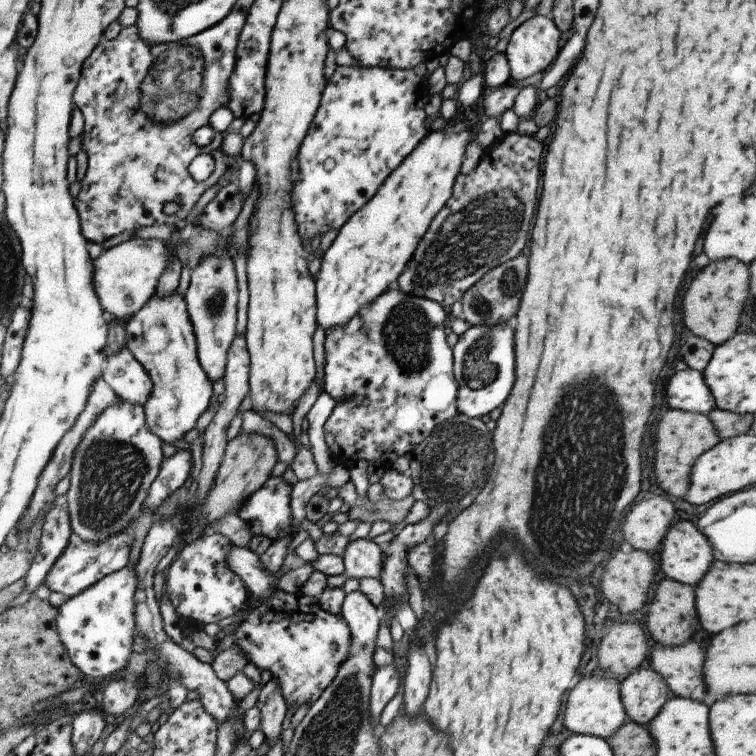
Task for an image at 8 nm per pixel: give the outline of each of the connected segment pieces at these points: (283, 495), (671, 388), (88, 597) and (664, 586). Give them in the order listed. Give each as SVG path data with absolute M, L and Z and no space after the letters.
M272 476L243 503L239 516L250 526L253 534L266 536L272 542L295 538L292 515L294 486L283 476Z
M687 366L667 380L665 402L669 404L669 409L699 412L705 416L715 408L702 374Z
M138 562L133 566L133 568L125 567L112 575L106 576L104 579L101 579L99 583L95 584L91 588L88 588L87 591L83 591L80 595L73 597L72 599L67 599L66 602L59 607L60 613L58 616L58 631L60 632L60 637L64 642L65 646L68 648L71 658L74 660L74 663L80 668L80 671L91 678L107 678L107 676L113 676L117 674L119 670L123 670L131 658L131 652L133 652L133 642L135 642L135 635L138 632L138 624L136 623L135 616L135 591L138 587L138 576L136 575L136 566Z
M661 577L656 584L655 592L652 592L645 618L653 643L666 647L686 643L699 628L694 602L692 587L667 577Z

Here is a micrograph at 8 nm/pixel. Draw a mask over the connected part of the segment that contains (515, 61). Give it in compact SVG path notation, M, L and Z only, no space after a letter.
M533 15L511 34L505 54L515 79L547 70L559 56L561 29L551 18Z

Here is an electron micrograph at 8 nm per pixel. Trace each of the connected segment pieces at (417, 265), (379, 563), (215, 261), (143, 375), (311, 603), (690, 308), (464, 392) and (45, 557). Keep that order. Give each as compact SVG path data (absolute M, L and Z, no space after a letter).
M517 131L508 133L501 141L486 149L479 166L471 174L459 176L459 184L455 183L454 186L455 196L447 202L447 208L443 208L443 212L435 217L414 259L395 285L405 294L431 299L449 311L487 272L517 258L529 242L529 232L535 220L543 154L545 148L541 142L532 136L521 136Z
M367 538L355 539L344 548L341 559L344 560L344 567L339 573L328 575L328 586L341 587L349 577L379 579L383 570L384 550L382 545Z
M207 255L199 264L191 267L191 281L186 290L185 298L191 320L199 343L199 358L203 368L211 380L219 380L226 374L230 346L238 337L237 302L239 302L239 288L237 288L237 272L235 262L230 255Z
M128 348L109 358L103 377L125 402L145 407L154 391L147 369Z
M283 590L275 591L269 598L260 601L260 605L255 608L250 614L240 623L235 630L235 644L240 651L245 653L249 663L253 663L259 671L268 670L271 674L271 678L276 679L281 685L283 694L288 702L288 708L294 711L301 706L312 705L317 703L322 698L323 692L327 690L327 687L334 682L338 676L338 672L342 668L342 664L346 663L352 655L352 630L350 624L346 621L346 618L342 613L332 613L323 608L322 600L319 597L312 597L303 594L302 590L296 593L284 592Z
M727 257L719 262L709 262L705 268L701 268L689 282L681 300L683 324L687 330L714 345L729 339L737 328L739 313L748 296L747 284L748 266L736 258Z
M511 324L473 325L454 346L457 412L481 418L499 408L515 386L515 330Z
M68 507L51 509L42 526L38 555L25 578L28 591L45 582L49 571L70 545L71 534L73 529Z

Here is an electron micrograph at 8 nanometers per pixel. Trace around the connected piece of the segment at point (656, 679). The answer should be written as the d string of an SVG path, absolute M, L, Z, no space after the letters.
M649 666L620 681L619 694L628 720L642 726L653 720L671 695L666 681Z

